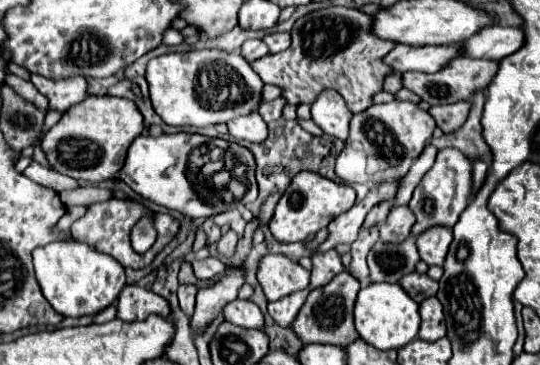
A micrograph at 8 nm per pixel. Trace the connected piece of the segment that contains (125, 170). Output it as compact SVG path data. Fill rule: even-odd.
M174 133L174 135L160 135L160 137L150 137L150 135L140 135L132 141L128 155L126 155L126 163L120 169L120 179L138 195L142 195L144 199L168 207L168 209L176 209L180 213L184 213L186 217L212 217L226 210L223 202L216 205L202 200L202 197L196 193L196 189L191 184L190 179L186 179L186 163L190 157L190 151L194 147L203 144L215 144L216 147L229 150L234 157L246 167L246 177L248 177L248 187L246 193L242 197L242 203L248 203L254 199L254 195L258 195L258 187L256 187L256 177L254 177L254 159L252 153L236 143L220 143L218 138L209 139L204 135L190 135L190 133ZM128 177L132 183L128 183Z

